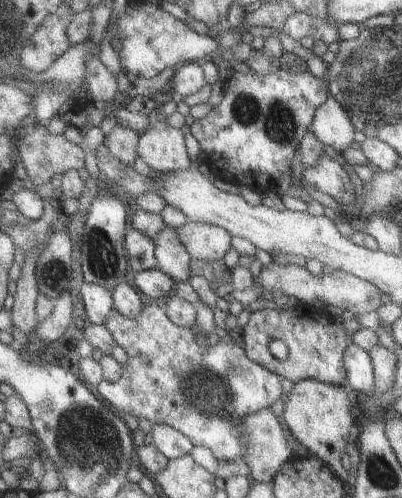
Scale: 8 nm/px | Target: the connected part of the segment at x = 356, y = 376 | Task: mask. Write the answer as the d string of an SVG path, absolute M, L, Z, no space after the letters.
M350 343L343 354L345 386L354 392L375 392L373 364L369 352Z

